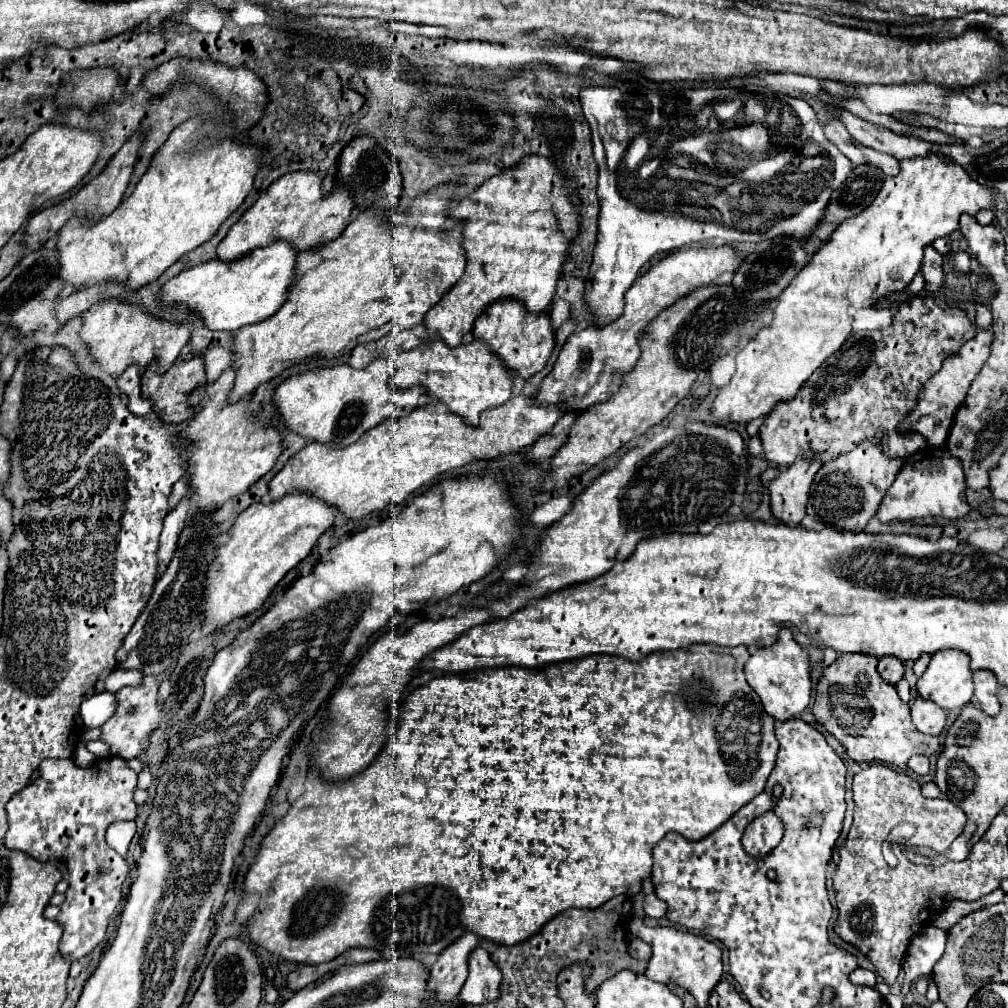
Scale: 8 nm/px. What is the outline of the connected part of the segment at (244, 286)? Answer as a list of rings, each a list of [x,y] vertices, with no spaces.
[[[276,242],[268,248],[254,250],[248,256],[222,262],[212,260],[190,270],[180,272],[176,278],[168,280],[158,298],[172,310],[180,306],[200,316],[206,328],[218,332],[234,332],[248,324],[258,324],[270,318],[288,296],[288,288],[294,284],[294,266],[296,266],[296,250],[288,242]]]

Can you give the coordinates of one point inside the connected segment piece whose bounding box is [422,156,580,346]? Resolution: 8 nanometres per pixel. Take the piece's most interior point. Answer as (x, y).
(518, 225)

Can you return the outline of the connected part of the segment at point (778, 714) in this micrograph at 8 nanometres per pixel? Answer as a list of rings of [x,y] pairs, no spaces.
[[[782,630],[778,642],[768,648],[756,648],[744,666],[746,680],[750,688],[760,696],[760,702],[774,720],[796,718],[810,702],[812,682],[808,674],[808,652],[792,638],[790,630]]]

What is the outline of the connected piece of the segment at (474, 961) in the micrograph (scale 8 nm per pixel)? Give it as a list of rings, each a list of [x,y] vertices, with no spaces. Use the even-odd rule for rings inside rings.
[[[474,948],[468,958],[468,980],[462,988],[462,1000],[466,1004],[488,1004],[500,998],[502,972],[490,960],[484,948]]]

